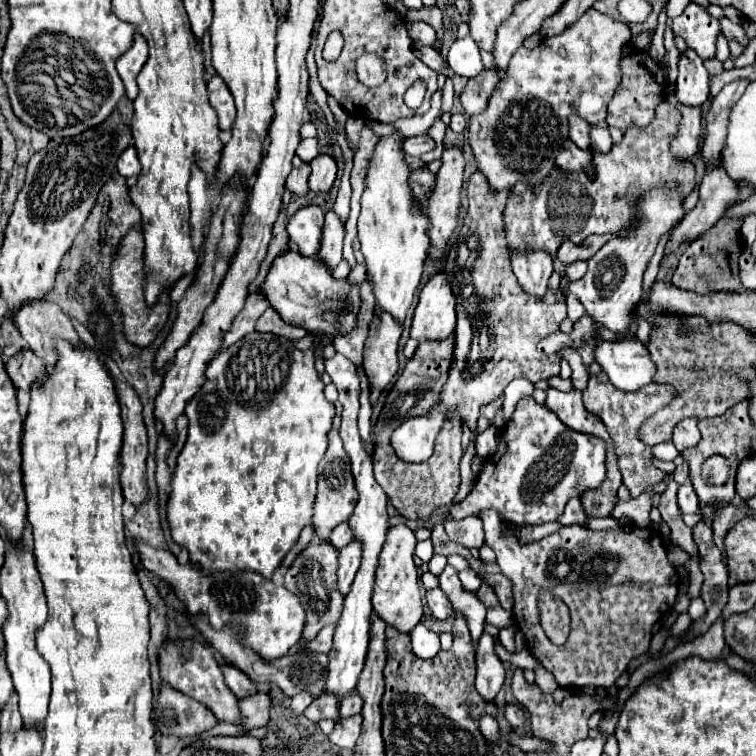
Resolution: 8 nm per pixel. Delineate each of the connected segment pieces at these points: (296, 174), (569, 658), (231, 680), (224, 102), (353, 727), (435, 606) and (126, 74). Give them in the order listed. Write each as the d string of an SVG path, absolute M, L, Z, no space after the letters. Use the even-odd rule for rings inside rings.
M302 164L300 168L294 168L286 178L286 188L296 196L304 196L308 192L308 176L310 176L310 166L308 164Z
M482 510L478 518L484 522L486 542L496 552L500 570L512 578L514 618L526 638L528 650L548 672L554 674L562 688L582 688L588 684L610 688L628 668L630 660L642 656L648 650L652 626L658 622L660 614L664 616L672 610L678 594L678 572L668 562L666 542L662 540L660 532L652 528L638 528L634 524L626 524L614 530L588 530L580 524L570 524L538 542L522 544L515 535L502 538L496 516L496 510ZM542 588L550 590L570 610L570 636L564 646L554 646L538 622L538 594Z
M222 664L222 672L224 672L226 686L228 686L238 698L246 698L246 696L256 694L256 684L254 684L244 672L240 672L238 668L234 668L234 666L230 666L230 664Z
M218 74L212 76L212 80L208 82L208 100L218 114L220 130L228 130L236 118L236 106L234 106L234 98L232 98L228 86L224 84L224 80Z
M356 714L352 718L342 718L336 722L334 730L330 732L330 742L340 746L340 748L354 748L356 740L360 736L360 726L362 726L362 716Z
M440 588L428 590L428 592L426 592L426 602L428 602L428 608L432 610L432 614L434 614L438 620L446 620L448 616L454 614L448 596L446 596Z
M134 34L134 40L132 40L132 48L122 54L116 62L116 68L118 68L118 74L126 86L126 96L128 100L134 100L136 94L138 94L138 86L136 86L136 74L142 70L144 62L148 58L148 44L144 42L144 38L140 34Z

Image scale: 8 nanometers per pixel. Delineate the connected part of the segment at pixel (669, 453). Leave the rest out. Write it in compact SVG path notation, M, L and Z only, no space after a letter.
M671 440L655 445L653 454L657 459L664 461L674 461L680 455Z

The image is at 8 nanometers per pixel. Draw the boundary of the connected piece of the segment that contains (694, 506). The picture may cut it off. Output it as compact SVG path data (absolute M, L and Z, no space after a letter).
M690 482L680 486L680 490L678 490L678 506L680 506L682 514L698 512L698 498L696 498L696 492L694 492Z

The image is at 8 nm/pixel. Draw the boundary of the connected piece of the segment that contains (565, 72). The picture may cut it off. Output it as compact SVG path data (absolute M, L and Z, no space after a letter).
M594 8L586 10L574 26L568 26L562 34L544 38L538 48L528 50L520 48L502 74L498 86L494 88L488 106L482 114L470 116L468 140L470 148L474 144L474 156L478 170L488 178L494 192L510 190L516 182L536 184L542 182L550 170L556 166L554 158L560 152L562 144L568 140L568 116L580 114L588 124L602 124L606 118L606 106L620 82L620 58L622 48L630 42L632 34L626 22L614 20L596 12Z

